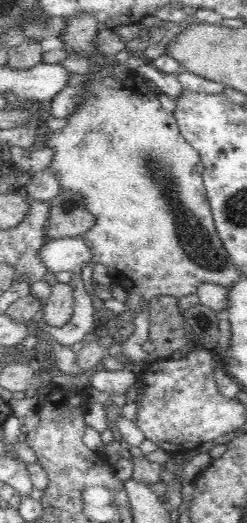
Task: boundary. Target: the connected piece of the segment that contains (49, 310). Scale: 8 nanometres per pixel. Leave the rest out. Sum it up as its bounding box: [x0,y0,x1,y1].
[42,283,74,327]

